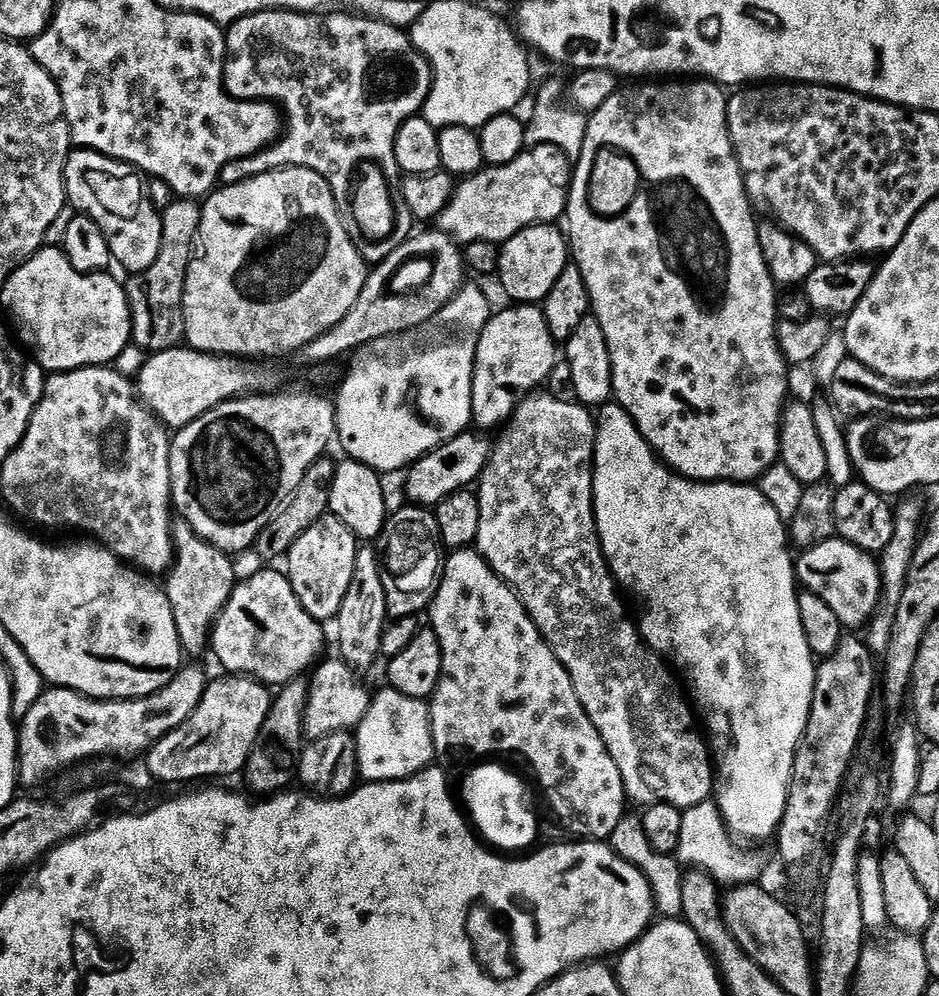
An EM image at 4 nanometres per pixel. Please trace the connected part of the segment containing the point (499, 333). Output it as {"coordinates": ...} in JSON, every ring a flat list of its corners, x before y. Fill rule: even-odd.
{"coordinates":[[530,302,512,307,500,313,497,311,478,336,472,418,480,430,499,429,507,423,524,397,543,387,556,368,558,344,543,309]]}

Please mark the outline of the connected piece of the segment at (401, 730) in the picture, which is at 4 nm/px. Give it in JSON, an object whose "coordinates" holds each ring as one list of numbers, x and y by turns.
{"coordinates":[[387,690,388,692,384,692,379,697,378,695,373,699,371,708,368,709,367,716,364,717,362,723,360,723,356,739,356,757,358,763,358,772,359,775,364,775,363,778,365,781,381,784,382,782,386,782,388,780,410,780,415,776,421,775,425,769,433,767,434,761,432,760,436,756,436,736,432,733,432,720,428,717,428,704,422,700,415,700,414,698,410,698,406,694,402,694,401,692,397,692,395,690]]}

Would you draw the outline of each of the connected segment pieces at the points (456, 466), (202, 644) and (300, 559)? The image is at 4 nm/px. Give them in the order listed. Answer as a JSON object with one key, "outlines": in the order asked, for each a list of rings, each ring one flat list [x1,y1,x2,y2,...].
{"outlines":[[[468,430,442,443,412,464,410,470,413,473,406,486,408,500,421,507,434,508,445,502,455,492,477,483,490,463,494,451,493,441,489,441,484,436,487,435]],[[196,534,179,537,177,541,177,559,164,584,171,609,174,610,175,625,185,653,196,656,207,650,211,633,218,618,229,603,238,583,233,557,222,551,211,541]],[[325,514,314,522,289,549,287,575,304,608,321,622,329,622,344,612,356,584,356,563,362,544,350,526,334,514]]]}

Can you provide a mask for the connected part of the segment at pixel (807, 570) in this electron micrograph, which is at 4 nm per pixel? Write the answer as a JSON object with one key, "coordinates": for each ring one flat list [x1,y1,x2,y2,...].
{"coordinates":[[833,538,803,551,795,566,799,583,805,589,818,590,819,596,834,610,845,629,860,630,856,628,864,623,867,625,877,615,876,607,885,589,881,565,873,553,863,552,850,542]]}

